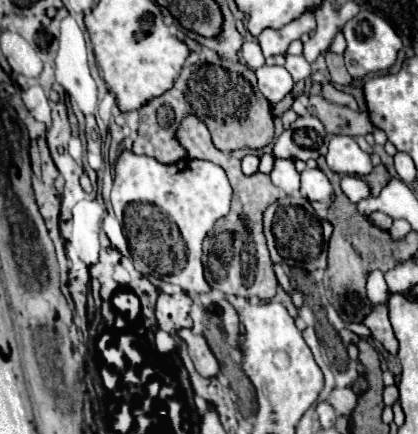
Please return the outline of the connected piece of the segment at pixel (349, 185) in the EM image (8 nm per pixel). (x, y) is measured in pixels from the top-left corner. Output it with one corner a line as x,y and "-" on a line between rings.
344,176
342,178
342,190
352,202
360,202
362,198
370,196
368,184
364,180
360,180
360,178
354,178
354,176

